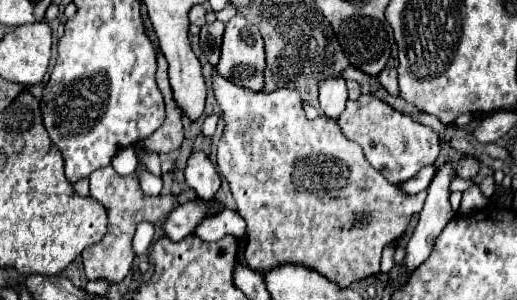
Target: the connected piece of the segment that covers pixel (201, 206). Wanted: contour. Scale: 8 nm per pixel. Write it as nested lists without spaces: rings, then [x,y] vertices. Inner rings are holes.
[[[194,198],[194,200],[188,200],[186,204],[178,206],[174,212],[170,212],[168,220],[164,220],[166,236],[172,238],[172,240],[182,240],[182,238],[194,234],[196,226],[204,218],[216,214],[218,206],[222,206],[222,202],[218,198],[210,198],[210,200]]]

